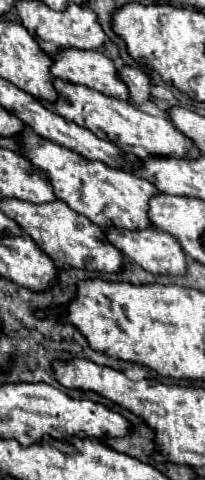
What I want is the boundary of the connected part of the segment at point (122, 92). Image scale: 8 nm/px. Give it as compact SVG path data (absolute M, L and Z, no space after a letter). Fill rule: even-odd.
M61 49L59 55L53 57L51 73L67 83L85 85L107 97L129 101L127 85L119 79L119 71L113 61L101 51Z

